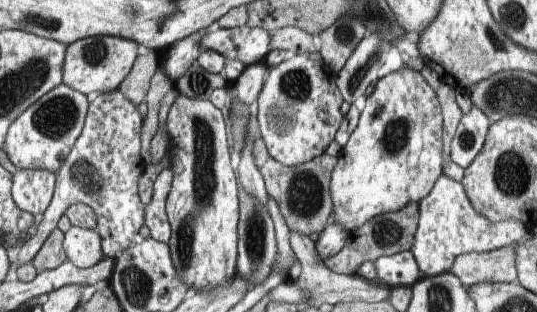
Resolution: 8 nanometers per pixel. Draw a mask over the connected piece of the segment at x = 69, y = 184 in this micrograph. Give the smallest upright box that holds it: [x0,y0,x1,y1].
[18,90,146,262]

